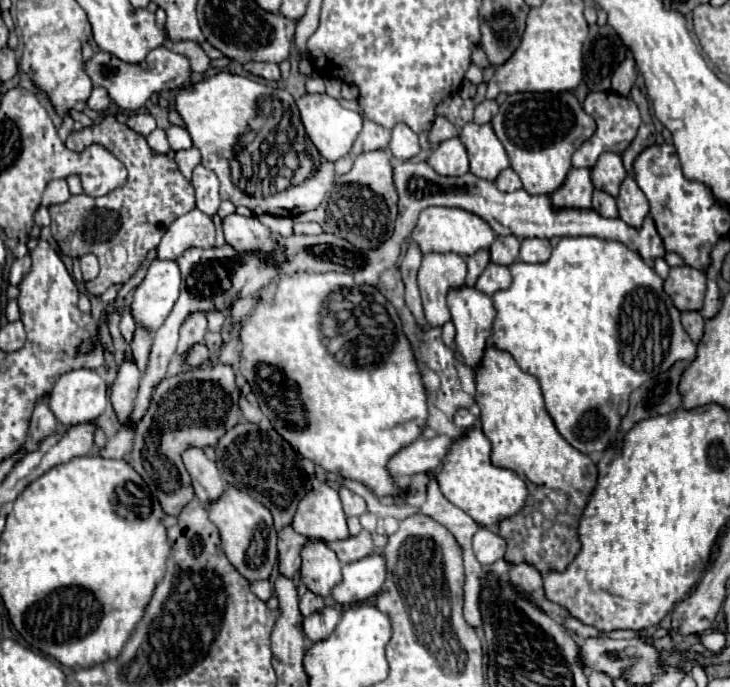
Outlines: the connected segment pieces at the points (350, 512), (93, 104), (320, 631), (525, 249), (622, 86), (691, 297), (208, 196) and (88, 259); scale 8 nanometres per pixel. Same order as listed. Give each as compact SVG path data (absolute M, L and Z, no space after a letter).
M341 486L339 488L339 496L341 496L341 502L343 502L343 510L347 516L361 516L363 512L367 512L365 508L365 500L357 494L353 494L349 488Z
M95 86L93 92L91 92L91 96L89 96L89 100L87 100L87 106L89 106L91 110L107 110L109 104L111 104L111 98L109 98L109 94L105 92L105 88Z
M323 608L321 612L315 612L313 616L307 616L303 620L303 632L313 642L325 640L335 630L335 626L339 622L339 616L341 616L339 610L335 610L335 608Z
M527 238L527 240L521 242L519 260L521 260L521 262L529 262L529 264L541 264L541 262L549 260L551 250L553 250L553 246L551 246L549 240Z
M629 56L619 64L615 76L611 78L611 90L615 90L621 96L627 96L631 86L635 84L635 78L637 78L637 66L635 60Z
M677 266L671 268L665 280L665 292L681 312L701 310L705 296L705 280L705 274L695 268Z
M197 166L197 188L195 188L195 196L197 196L197 208L205 214L215 214L219 208L219 180L213 172L209 172L209 168L205 166Z
M93 254L81 256L79 258L79 266L81 266L81 272L83 272L85 282L87 280L93 280L99 274L99 262L97 262L97 256L93 256Z

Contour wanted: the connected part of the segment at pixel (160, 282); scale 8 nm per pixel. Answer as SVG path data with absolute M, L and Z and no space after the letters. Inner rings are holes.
M153 260L133 296L131 314L135 324L147 332L155 332L173 310L173 304L179 298L179 284L181 276L175 262Z

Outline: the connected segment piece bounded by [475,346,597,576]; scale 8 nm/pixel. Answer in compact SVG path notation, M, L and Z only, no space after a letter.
M493 346L485 350L485 358L481 366L475 370L475 384L477 384L477 406L481 408L481 424L485 436L491 440L493 452L491 452L491 462L497 468L507 468L513 470L521 480L525 480L529 498L523 506L521 512L517 512L511 518L505 518L499 522L499 536L507 542L507 552L505 560L509 564L529 564L535 570L545 576L549 570L563 572L577 552L581 550L581 542L577 536L577 524L579 516L583 514L595 486L597 486L597 466L591 462L587 454L581 454L579 450L571 448L563 436L557 432L551 416L545 410L543 404L543 394L539 380L527 372L523 372L517 362L511 358L511 354L501 352Z

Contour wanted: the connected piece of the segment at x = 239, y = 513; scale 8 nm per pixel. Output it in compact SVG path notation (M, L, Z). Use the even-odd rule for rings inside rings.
M227 488L221 500L209 506L209 518L213 524L217 524L221 534L221 548L237 572L241 572L249 584L267 580L273 572L273 566L277 564L277 532L273 528L271 512L255 502L249 494L237 488Z

